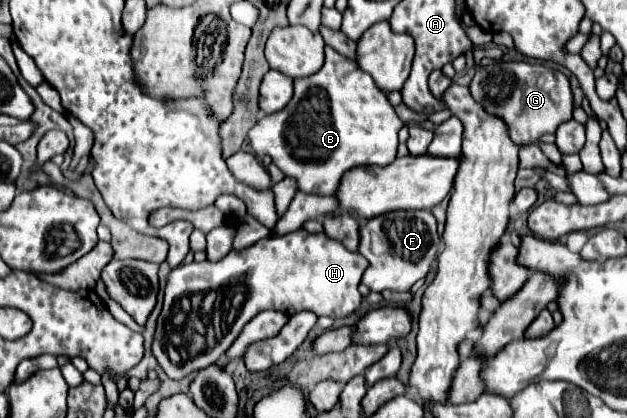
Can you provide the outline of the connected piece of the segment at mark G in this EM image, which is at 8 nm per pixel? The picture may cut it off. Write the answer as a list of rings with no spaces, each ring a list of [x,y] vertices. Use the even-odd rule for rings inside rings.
[[[494,62],[490,66],[482,66],[476,70],[476,76],[470,84],[472,96],[480,102],[490,114],[500,116],[508,128],[510,138],[516,144],[540,144],[540,136],[546,132],[556,132],[556,128],[572,118],[572,90],[568,78],[560,70],[552,70],[542,64],[528,64],[528,62]]]

